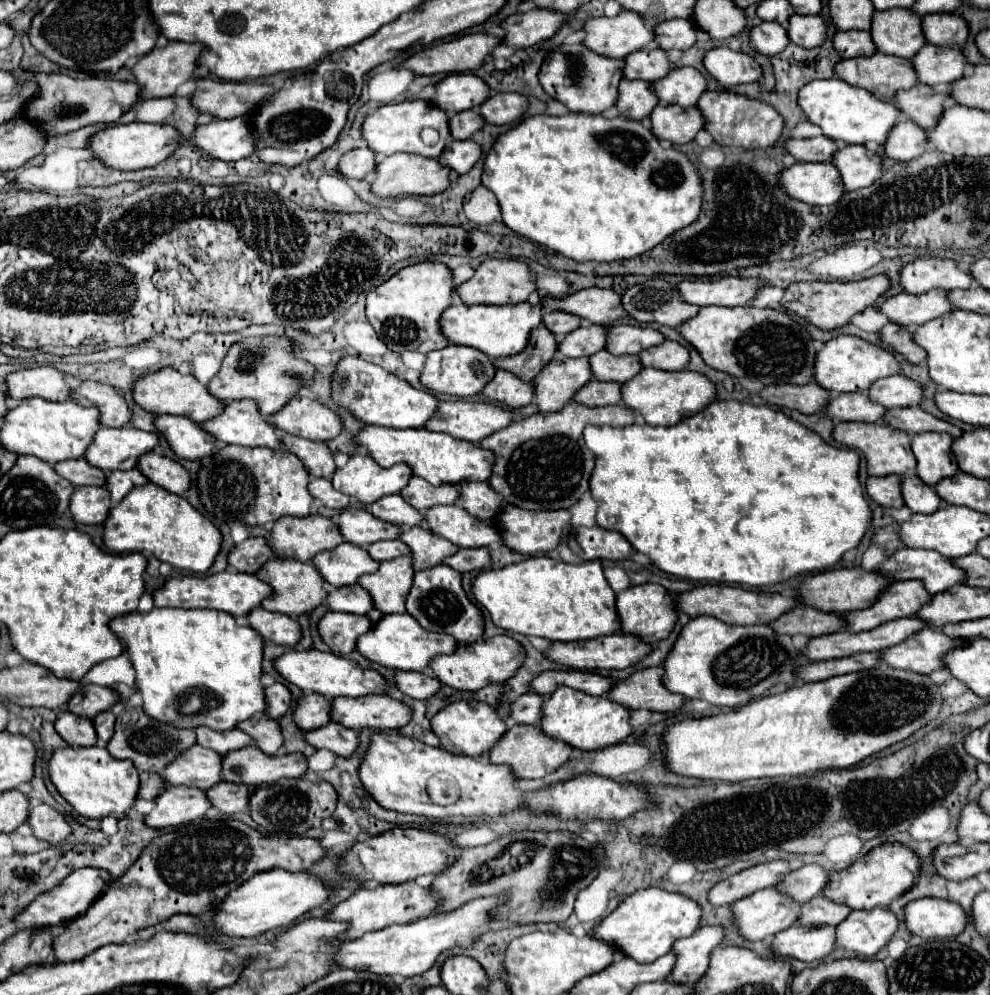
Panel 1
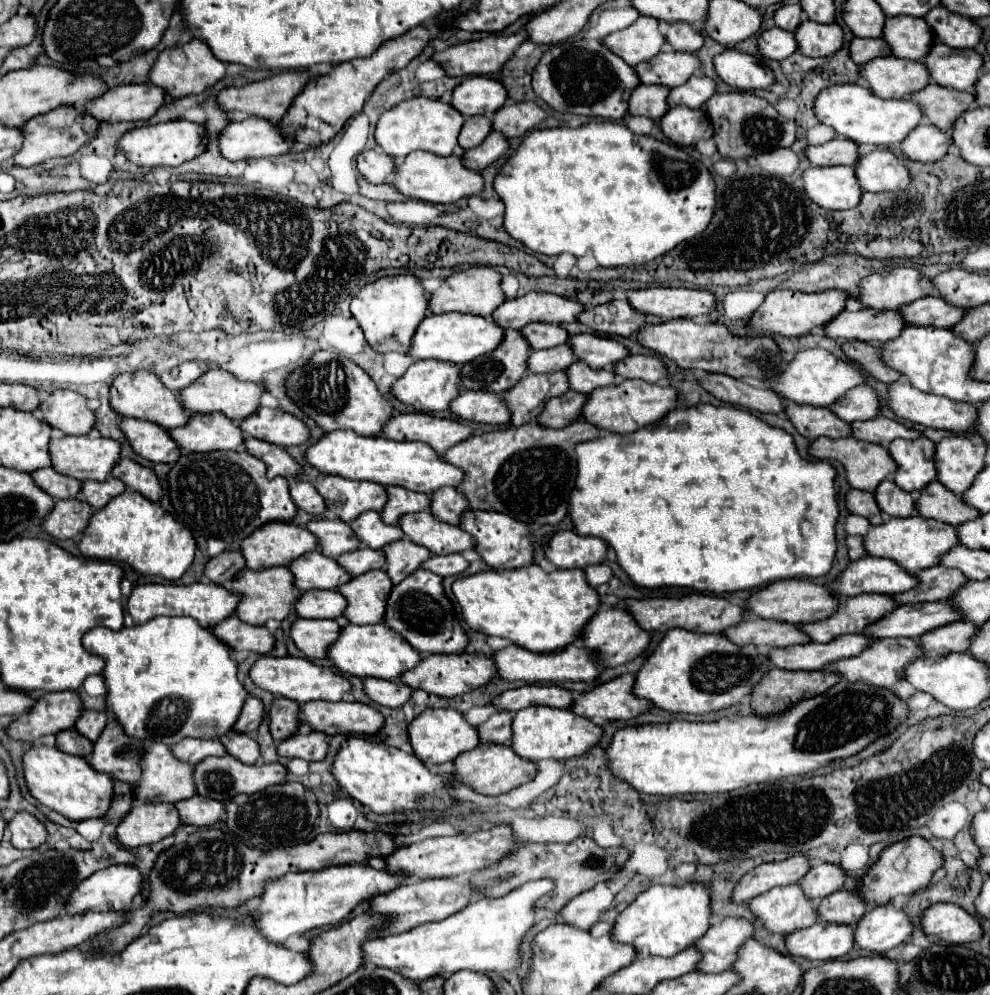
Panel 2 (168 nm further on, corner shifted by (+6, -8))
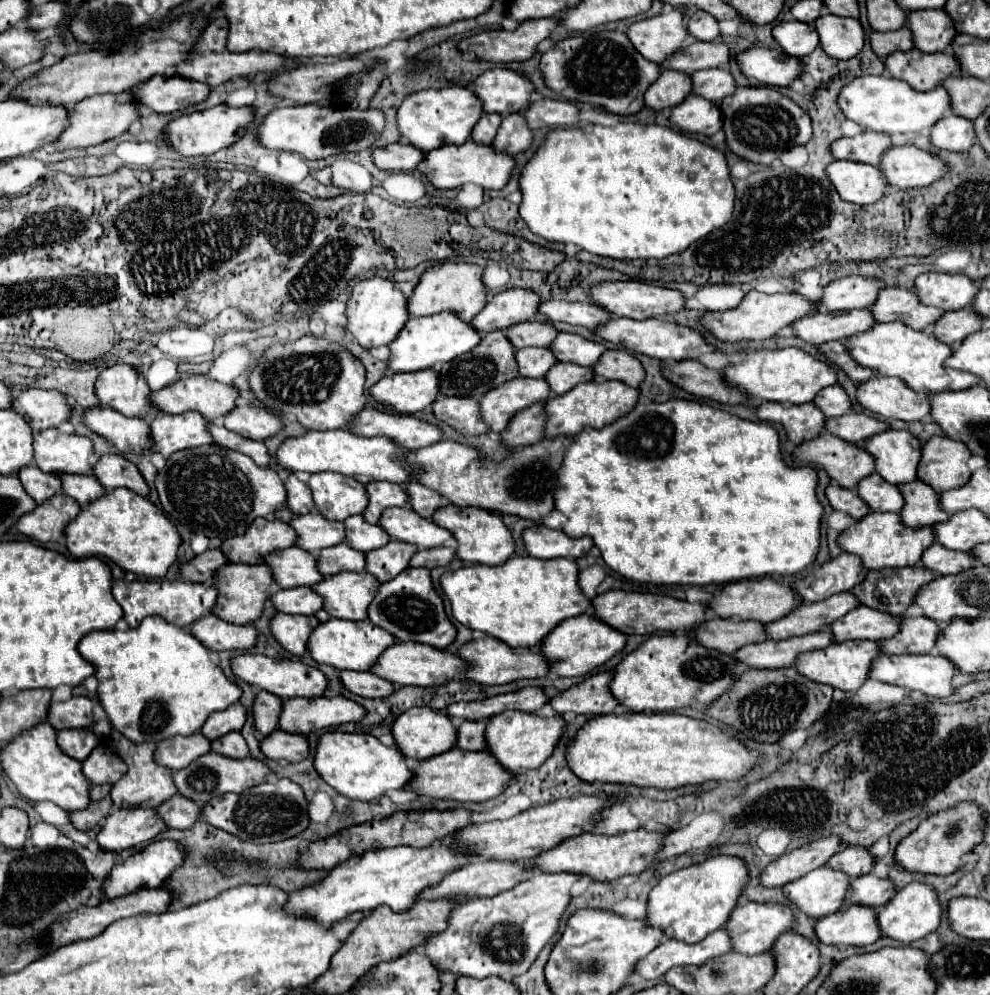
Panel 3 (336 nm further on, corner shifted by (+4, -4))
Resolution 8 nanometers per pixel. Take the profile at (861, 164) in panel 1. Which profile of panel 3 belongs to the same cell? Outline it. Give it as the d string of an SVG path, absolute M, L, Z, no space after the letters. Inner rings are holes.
M916 146L888 148L878 168L886 182L898 190L930 186L934 180L942 178L942 172L946 172L946 164L940 158Z

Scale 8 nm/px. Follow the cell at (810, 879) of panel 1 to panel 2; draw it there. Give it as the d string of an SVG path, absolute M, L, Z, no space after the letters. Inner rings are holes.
M818 864L816 868L812 868L802 880L800 886L804 888L804 892L810 898L824 898L836 890L840 890L848 880L848 874L844 868L836 866L836 864Z

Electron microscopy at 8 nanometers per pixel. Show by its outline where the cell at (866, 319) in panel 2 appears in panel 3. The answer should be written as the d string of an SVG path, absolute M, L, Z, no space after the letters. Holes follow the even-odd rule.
M868 310L846 312L814 312L798 320L792 328L796 336L810 344L824 344L830 340L846 340L858 332L868 332L876 324Z

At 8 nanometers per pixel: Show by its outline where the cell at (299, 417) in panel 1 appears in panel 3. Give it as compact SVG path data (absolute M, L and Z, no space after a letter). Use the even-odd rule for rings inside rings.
M236 406L226 414L224 426L254 440L266 440L284 430L282 420L262 406Z

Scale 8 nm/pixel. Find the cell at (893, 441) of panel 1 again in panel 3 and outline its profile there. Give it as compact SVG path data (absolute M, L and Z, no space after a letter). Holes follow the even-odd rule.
M822 432L822 436L818 436L806 444L800 444L794 450L794 458L804 466L822 466L832 480L836 480L838 484L842 484L844 488L850 488L850 490L854 490L862 478L876 472L876 458L870 456L870 452L866 452L858 444L850 444L838 436L832 436L830 432Z

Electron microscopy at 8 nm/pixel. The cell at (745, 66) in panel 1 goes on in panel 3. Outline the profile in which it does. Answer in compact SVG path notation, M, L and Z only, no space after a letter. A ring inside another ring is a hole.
M752 46L736 54L736 64L748 80L756 80L762 86L774 88L788 86L802 72L802 62L798 58L762 46Z

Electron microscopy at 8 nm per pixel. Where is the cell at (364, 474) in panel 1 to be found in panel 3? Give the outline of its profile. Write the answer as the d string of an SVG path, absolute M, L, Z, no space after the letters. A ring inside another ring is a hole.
M318 472L310 476L308 482L312 490L314 504L320 514L328 520L346 520L348 516L362 514L368 506L368 492L364 484L358 480L334 474L334 472Z

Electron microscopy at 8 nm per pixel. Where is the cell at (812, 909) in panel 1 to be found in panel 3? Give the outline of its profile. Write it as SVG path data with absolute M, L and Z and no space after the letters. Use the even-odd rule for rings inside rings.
M864 874L850 880L850 890L846 894L846 904L852 906L868 906L878 910L890 896L894 894L894 884L886 878L878 878L874 874Z

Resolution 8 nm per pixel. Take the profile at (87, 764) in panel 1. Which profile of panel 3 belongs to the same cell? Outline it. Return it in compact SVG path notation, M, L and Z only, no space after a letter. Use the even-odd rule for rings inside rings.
M42 722L26 730L26 734L16 736L14 742L10 742L2 752L2 768L16 784L18 792L32 802L50 800L68 812L84 810L90 806L92 784L82 772L82 762L66 756L60 750L56 744L56 730L48 722Z

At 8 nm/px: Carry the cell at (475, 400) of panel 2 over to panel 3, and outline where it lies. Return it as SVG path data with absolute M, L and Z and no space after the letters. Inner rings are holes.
M438 396L432 408L436 418L454 426L462 434L478 436L490 430L482 420L478 400L470 396Z

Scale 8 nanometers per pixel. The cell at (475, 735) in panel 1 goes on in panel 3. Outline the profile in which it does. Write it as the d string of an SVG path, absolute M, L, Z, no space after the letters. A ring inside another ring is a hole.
M428 706L410 708L402 716L398 716L398 720L394 722L392 734L402 754L406 758L416 758L416 760L428 760L432 756L438 756L440 752L452 750L458 740L458 728L452 724L450 716L446 712L440 712Z

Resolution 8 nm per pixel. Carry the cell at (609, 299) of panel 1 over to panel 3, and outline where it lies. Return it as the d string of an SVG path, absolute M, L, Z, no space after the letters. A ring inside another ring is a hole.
M512 288L498 292L488 300L486 308L476 316L472 322L478 332L486 334L492 330L506 330L512 324L532 320L534 314L538 312L542 298L534 290L522 290L522 288Z

